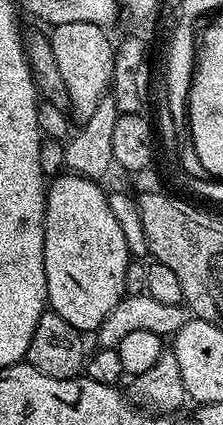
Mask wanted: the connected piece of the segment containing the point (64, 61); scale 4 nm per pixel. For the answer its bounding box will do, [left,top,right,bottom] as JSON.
[52,22,114,122]

